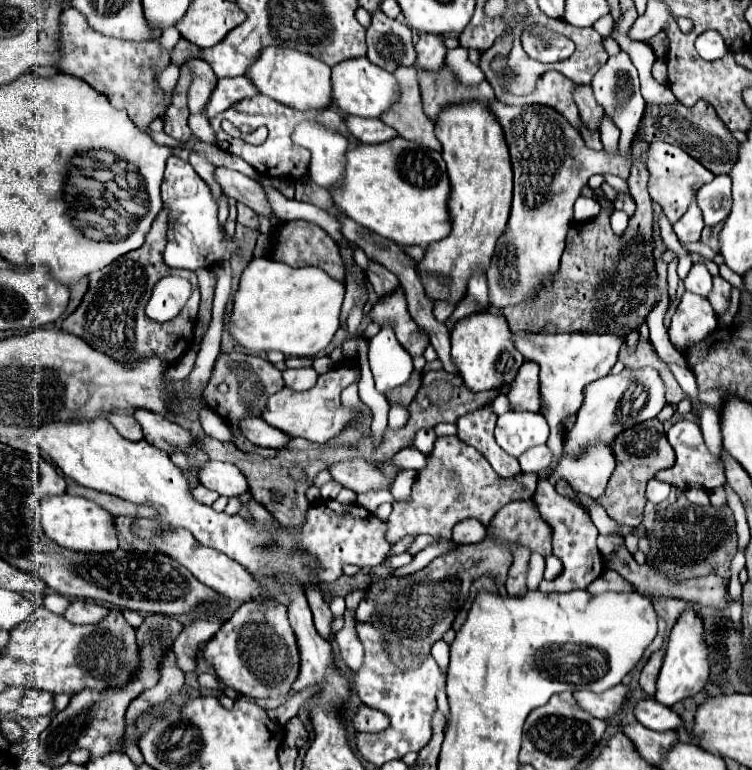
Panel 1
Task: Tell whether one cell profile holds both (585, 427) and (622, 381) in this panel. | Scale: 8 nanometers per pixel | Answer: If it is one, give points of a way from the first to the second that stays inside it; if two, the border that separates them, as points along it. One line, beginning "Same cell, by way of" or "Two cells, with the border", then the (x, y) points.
Same cell, by way of (601, 402)

